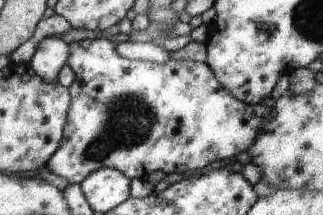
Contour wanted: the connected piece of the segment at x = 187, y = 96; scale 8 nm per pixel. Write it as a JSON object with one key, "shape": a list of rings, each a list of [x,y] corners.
{"shape":[[[105,38],[72,42],[70,48],[72,52],[66,64],[74,71],[74,82],[69,86],[71,108],[68,109],[62,144],[46,168],[71,184],[80,184],[102,167],[120,170],[128,178],[140,180],[147,179],[154,170],[162,170],[167,175],[200,171],[216,160],[248,152],[263,136],[265,122],[270,122],[276,114],[272,106],[253,105],[232,98],[206,62],[168,59],[158,64],[148,60],[130,60],[120,56],[114,42]]]}

